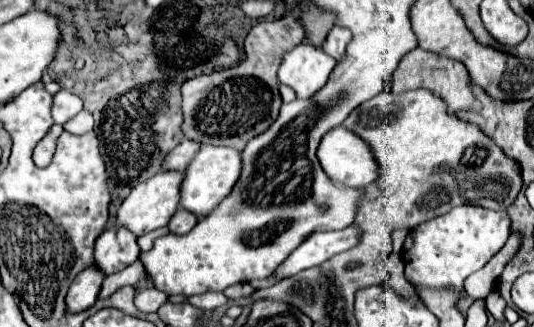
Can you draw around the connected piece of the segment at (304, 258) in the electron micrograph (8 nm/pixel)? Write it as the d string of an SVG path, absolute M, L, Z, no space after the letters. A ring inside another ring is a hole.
M352 224L344 230L314 232L286 258L286 262L276 270L276 274L280 278L288 278L310 266L318 266L326 258L332 258L334 254L354 248L360 242L360 234L362 234L362 230L356 224Z

